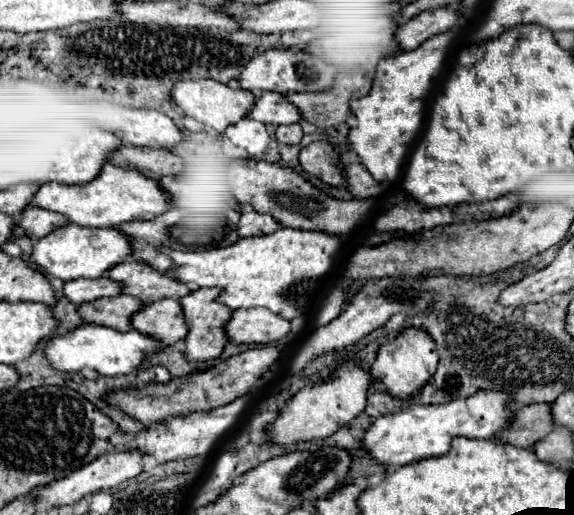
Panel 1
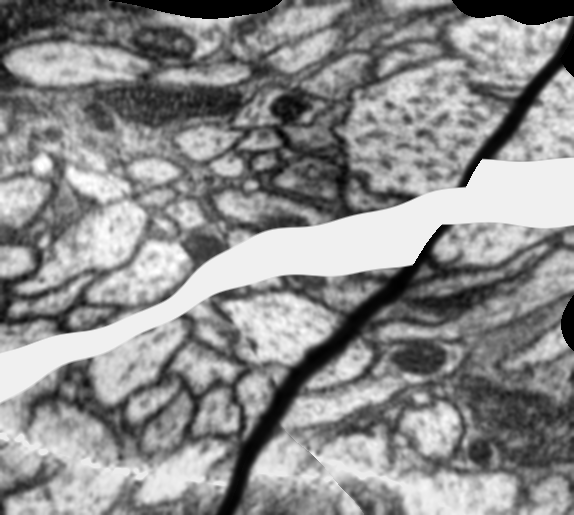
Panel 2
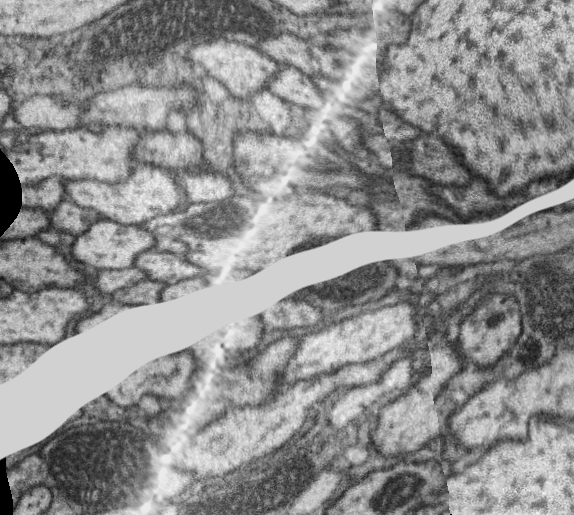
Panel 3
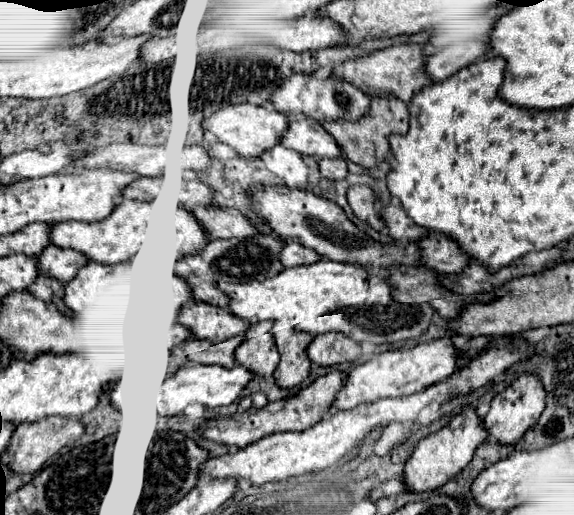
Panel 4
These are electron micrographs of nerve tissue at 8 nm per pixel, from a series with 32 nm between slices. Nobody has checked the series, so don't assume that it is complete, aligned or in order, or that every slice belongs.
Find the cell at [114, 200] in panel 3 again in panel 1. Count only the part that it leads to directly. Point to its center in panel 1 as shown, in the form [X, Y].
[124, 195]

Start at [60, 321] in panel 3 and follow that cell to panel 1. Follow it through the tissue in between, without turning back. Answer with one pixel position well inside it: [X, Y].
[5, 332]

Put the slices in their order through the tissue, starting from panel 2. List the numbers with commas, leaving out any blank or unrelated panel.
2, 1, 4, 3

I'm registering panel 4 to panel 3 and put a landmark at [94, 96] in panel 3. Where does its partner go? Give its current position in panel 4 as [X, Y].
[78, 150]

